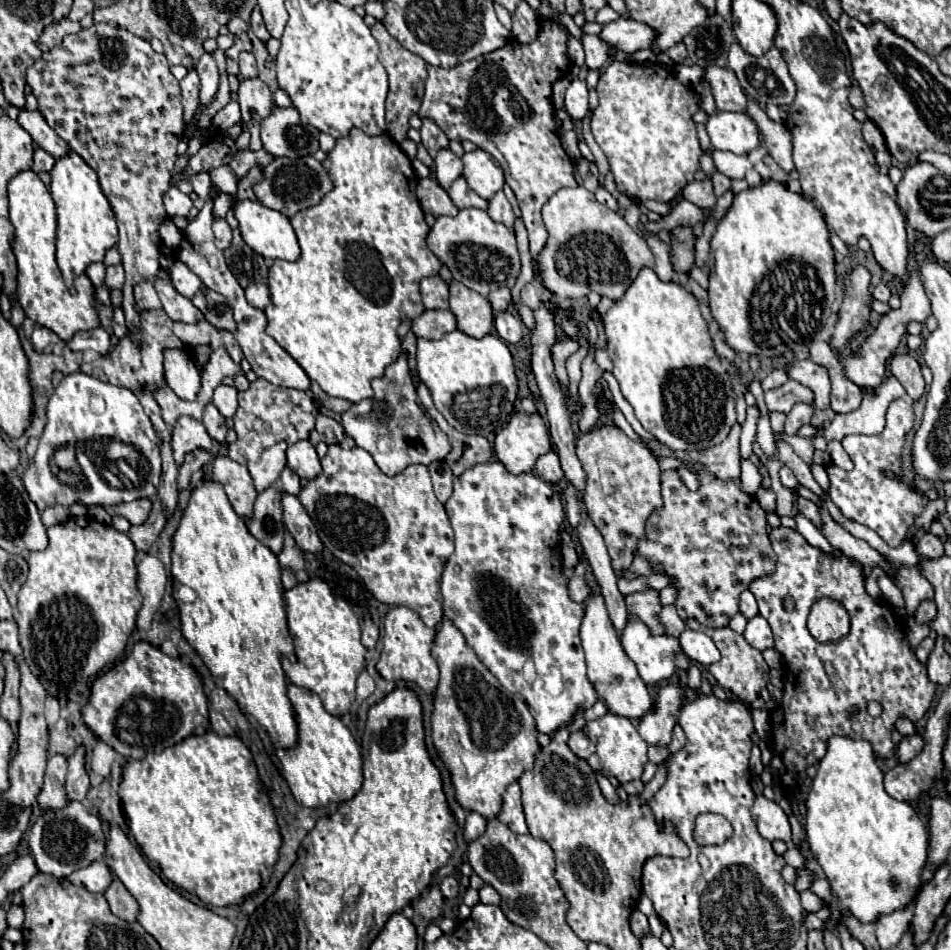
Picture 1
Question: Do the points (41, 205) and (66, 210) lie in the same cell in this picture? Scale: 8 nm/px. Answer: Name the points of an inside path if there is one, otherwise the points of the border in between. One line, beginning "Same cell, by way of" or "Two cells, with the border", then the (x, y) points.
Two cells, with the border (48, 187), (58, 220), (56, 229), (56, 261), (59, 270), (61, 270), (61, 274), (68, 286), (72, 285), (77, 276), (85, 275)

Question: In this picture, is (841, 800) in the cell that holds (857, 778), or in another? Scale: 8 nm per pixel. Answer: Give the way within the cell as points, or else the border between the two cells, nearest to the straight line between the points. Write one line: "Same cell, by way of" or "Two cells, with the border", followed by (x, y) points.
Same cell, by way of (845, 785)

